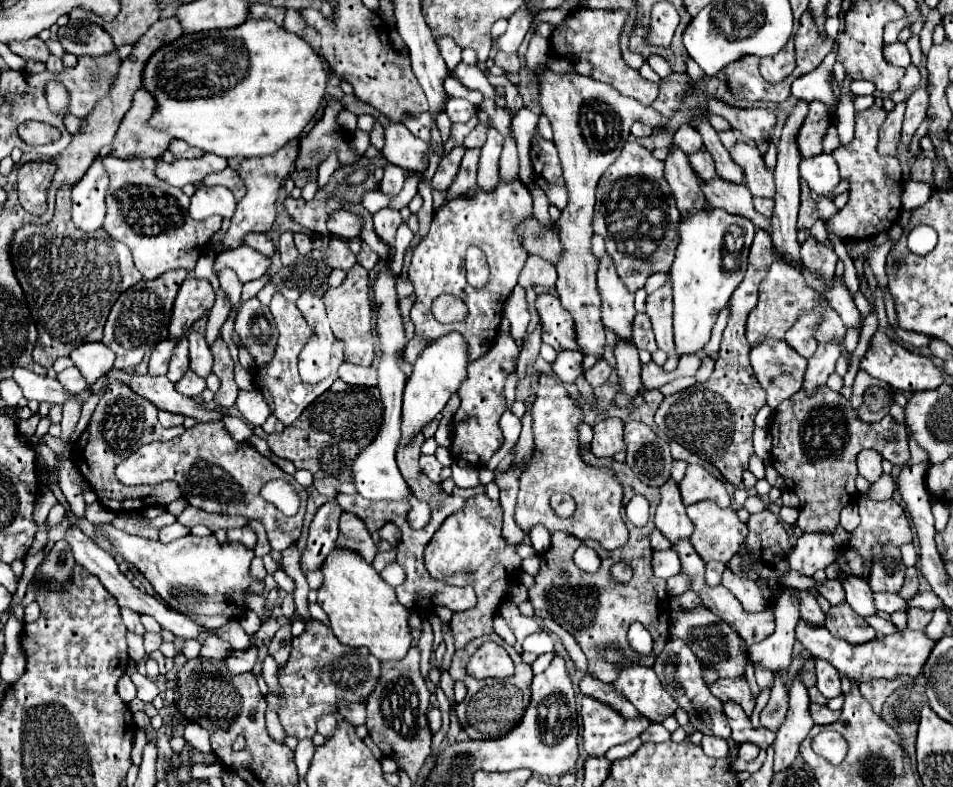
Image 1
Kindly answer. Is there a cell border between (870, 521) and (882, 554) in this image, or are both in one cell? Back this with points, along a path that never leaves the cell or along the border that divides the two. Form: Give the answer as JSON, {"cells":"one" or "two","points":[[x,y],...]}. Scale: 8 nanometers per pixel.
{"cells":"two","points":[[865,579],[868,578],[869,569],[871,568],[872,550],[875,545],[891,544],[896,545],[898,548],[900,548]]}

